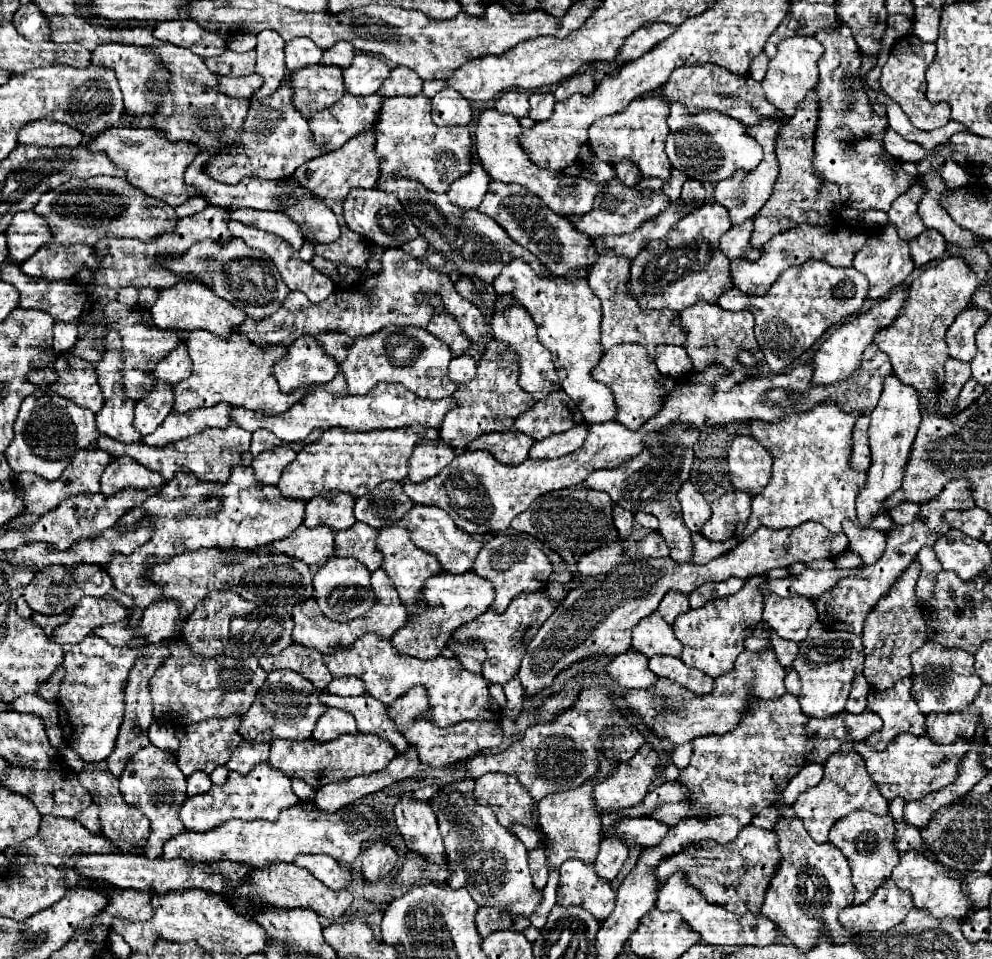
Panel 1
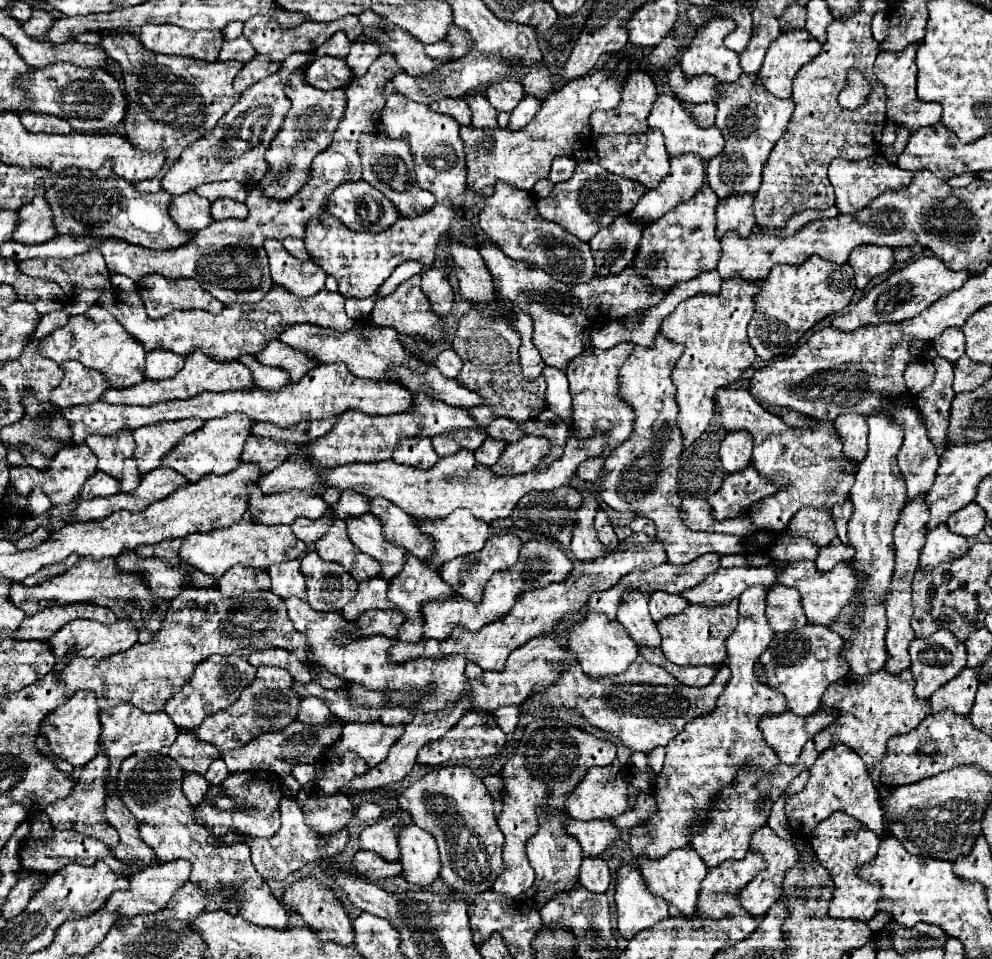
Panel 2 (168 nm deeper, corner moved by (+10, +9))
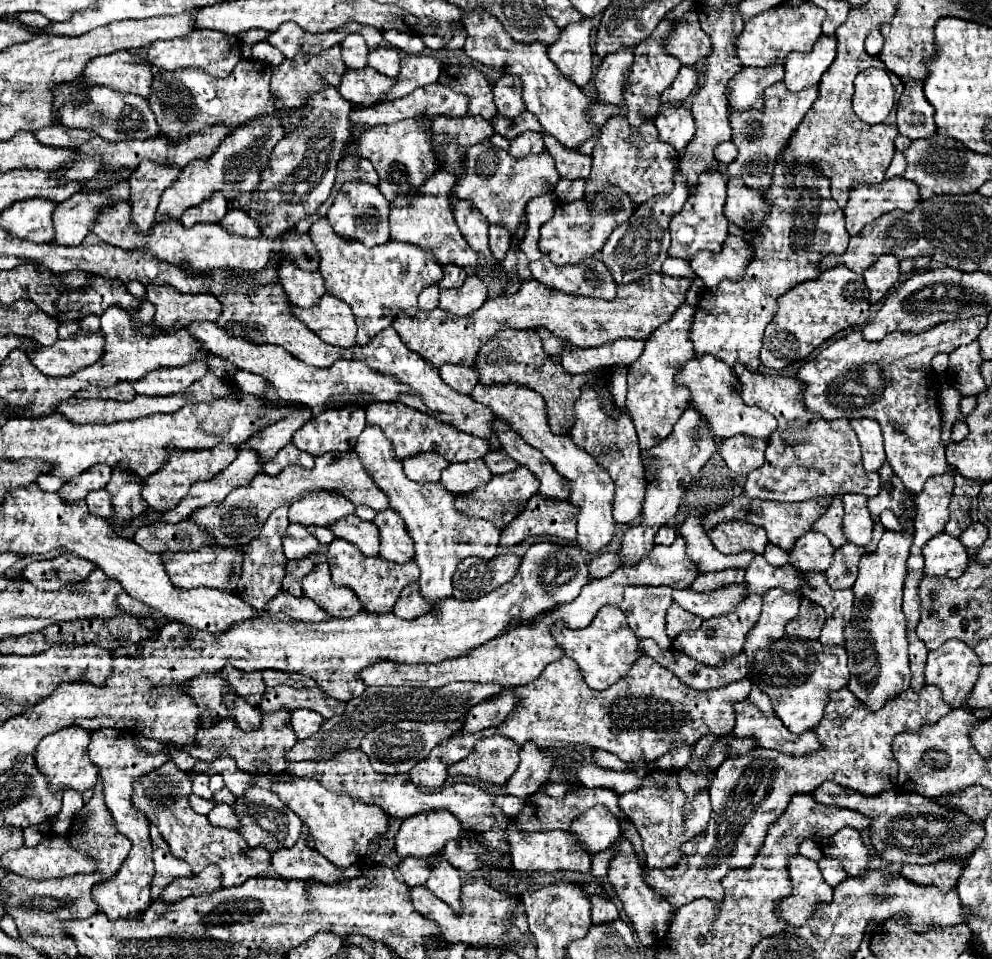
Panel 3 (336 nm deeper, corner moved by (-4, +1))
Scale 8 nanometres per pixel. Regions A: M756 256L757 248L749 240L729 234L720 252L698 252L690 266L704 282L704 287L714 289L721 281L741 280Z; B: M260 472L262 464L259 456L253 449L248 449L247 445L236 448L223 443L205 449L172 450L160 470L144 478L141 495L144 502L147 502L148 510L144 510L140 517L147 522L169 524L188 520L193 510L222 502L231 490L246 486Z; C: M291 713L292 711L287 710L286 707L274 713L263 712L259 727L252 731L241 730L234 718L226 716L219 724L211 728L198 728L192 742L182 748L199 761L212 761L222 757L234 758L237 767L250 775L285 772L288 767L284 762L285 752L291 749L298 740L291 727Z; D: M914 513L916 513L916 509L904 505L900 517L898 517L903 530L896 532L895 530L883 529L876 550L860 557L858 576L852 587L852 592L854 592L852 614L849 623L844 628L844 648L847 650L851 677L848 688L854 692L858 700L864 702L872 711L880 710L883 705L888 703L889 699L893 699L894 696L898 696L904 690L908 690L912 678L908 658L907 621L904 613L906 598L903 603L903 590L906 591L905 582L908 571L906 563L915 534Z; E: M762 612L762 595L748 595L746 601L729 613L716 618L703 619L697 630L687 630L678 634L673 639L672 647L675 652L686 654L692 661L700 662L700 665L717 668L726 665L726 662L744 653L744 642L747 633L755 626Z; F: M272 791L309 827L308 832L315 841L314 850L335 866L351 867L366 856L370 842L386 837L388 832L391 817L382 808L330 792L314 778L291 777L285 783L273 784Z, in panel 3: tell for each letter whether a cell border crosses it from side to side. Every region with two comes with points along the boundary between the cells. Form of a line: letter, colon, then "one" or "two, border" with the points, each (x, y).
A: one
B: two, border (237, 448), (229, 465), (210, 477), (193, 481), (174, 506), (148, 508)
C: one
D: one
E: one
F: one

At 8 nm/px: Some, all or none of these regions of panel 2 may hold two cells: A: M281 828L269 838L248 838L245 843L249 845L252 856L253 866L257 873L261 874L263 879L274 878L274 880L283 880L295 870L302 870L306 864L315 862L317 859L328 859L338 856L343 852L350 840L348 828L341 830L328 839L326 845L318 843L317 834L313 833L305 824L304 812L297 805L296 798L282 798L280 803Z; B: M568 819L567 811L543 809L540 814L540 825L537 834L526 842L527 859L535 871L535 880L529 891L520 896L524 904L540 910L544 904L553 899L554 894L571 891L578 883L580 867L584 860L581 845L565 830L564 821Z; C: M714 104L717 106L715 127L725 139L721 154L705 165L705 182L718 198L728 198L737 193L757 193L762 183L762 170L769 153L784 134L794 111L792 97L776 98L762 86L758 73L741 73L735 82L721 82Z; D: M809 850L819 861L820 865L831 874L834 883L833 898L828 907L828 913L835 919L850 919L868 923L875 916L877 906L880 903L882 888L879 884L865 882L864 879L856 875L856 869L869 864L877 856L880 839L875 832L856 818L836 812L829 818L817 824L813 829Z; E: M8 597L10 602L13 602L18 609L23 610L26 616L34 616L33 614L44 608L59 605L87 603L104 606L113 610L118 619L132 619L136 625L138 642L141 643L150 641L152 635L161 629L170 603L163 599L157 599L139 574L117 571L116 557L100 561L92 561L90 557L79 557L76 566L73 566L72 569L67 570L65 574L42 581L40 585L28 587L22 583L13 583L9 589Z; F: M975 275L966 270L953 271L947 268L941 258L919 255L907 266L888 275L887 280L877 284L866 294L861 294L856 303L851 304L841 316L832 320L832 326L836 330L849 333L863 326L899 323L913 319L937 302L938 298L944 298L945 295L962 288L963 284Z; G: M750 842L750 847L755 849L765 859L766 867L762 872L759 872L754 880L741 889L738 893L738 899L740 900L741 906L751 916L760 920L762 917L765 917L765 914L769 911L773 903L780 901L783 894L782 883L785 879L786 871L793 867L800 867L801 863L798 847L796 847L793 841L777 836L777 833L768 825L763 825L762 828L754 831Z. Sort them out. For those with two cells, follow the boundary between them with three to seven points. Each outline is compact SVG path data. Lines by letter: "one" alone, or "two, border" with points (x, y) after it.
A: one
B: one
C: one
D: one
E: one
F: one
G: one

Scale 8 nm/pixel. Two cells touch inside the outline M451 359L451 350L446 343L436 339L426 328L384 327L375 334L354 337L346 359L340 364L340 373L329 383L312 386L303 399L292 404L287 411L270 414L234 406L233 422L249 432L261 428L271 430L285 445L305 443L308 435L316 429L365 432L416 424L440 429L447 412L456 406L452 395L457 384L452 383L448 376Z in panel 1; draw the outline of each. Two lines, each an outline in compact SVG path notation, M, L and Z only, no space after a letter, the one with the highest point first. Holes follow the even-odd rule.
M391 325L372 335L354 337L346 359L340 364L340 372L343 373L346 381L348 395L366 395L379 383L397 383L404 385L408 391L412 391L418 397L436 400L451 398L457 390L457 384L452 383L448 376L451 359L451 350L446 343L436 339L426 331L426 328Z
M340 372L329 383L316 384L287 411L270 414L262 411L251 411L243 407L233 407L232 418L234 424L243 430L255 432L261 428L271 430L272 434L283 440L285 445L296 442L305 443L308 435L316 429L327 431L339 428L344 431L365 432L372 430L391 430L398 427L428 424L440 429L445 415L454 409L456 399L427 399L416 396L408 391L404 385L397 383L379 383L366 395L348 395L347 384L343 373Z

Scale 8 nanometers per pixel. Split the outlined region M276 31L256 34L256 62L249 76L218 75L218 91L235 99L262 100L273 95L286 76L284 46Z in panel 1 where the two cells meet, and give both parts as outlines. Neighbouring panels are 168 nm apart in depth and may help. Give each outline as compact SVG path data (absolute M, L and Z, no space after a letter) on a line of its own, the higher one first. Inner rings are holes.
M263 30L256 34L254 72L260 75L263 83L259 90L251 94L250 100L267 99L279 88L281 80L286 76L285 44L276 31Z
M252 72L249 76L240 77L218 75L218 91L239 100L250 100L251 94L254 94L255 90L259 90L262 83L262 78L255 72Z

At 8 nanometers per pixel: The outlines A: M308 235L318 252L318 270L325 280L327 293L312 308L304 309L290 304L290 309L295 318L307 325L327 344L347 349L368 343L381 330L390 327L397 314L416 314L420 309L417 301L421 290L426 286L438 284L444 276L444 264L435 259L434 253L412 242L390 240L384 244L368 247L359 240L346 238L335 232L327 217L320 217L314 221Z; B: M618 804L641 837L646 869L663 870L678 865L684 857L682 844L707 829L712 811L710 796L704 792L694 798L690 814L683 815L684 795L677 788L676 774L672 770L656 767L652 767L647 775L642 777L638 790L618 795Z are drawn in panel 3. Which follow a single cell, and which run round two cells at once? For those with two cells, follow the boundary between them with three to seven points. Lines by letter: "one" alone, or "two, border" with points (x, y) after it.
A: two, border (327, 293), (335, 295), (350, 308), (356, 321), (355, 337), (357, 344)
B: one

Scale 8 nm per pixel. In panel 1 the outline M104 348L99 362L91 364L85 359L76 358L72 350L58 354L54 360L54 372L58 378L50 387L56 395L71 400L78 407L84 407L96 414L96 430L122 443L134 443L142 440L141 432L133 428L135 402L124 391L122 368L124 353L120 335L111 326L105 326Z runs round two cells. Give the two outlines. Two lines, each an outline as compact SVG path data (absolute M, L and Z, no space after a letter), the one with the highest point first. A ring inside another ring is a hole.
M105 326L104 348L99 362L93 363L101 394L104 398L103 408L96 413L96 430L99 434L108 436L122 443L134 443L142 440L141 432L133 428L135 402L128 398L124 391L122 368L124 353L120 335L111 326Z
M72 350L58 354L53 362L58 378L48 389L64 399L71 400L78 407L98 413L103 408L104 398L94 365L85 359L76 358Z

